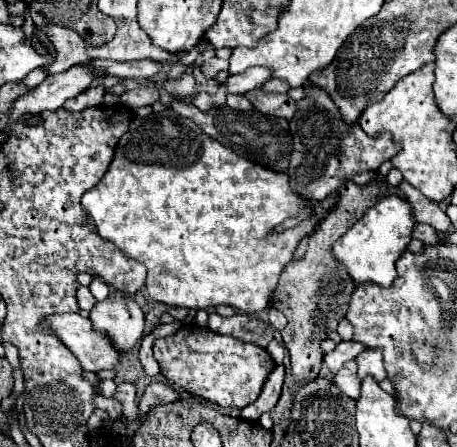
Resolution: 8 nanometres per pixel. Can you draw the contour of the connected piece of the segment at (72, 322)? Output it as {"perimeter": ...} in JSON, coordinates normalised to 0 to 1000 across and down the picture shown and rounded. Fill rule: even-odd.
{"perimeter":[[[173,700],[103,709],[90,732],[120,745],[173,803],[186,830],[217,834],[225,826],[247,826],[265,803],[247,767],[239,767],[221,740],[204,740],[199,718]]]}

